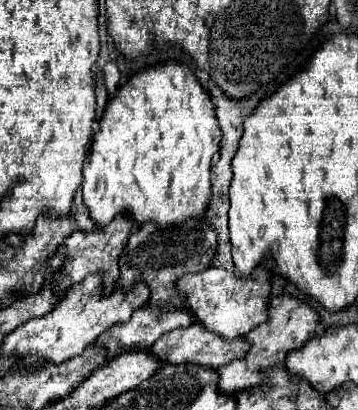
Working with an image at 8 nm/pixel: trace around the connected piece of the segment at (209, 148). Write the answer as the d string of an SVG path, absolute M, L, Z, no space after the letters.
M170 62L170 64L160 64L156 68L146 68L132 76L116 94L114 98L106 104L104 116L100 120L100 130L94 134L90 154L84 162L84 184L82 184L82 194L84 194L84 204L90 210L90 218L94 220L96 226L106 226L106 222L112 222L118 214L130 214L136 224L146 224L154 222L158 226L182 226L182 222L190 218L204 218L210 198L212 198L212 158L220 150L220 140L222 140L222 130L218 126L216 114L214 114L214 104L210 102L210 96L204 92L200 82L196 80L194 72L186 64Z

